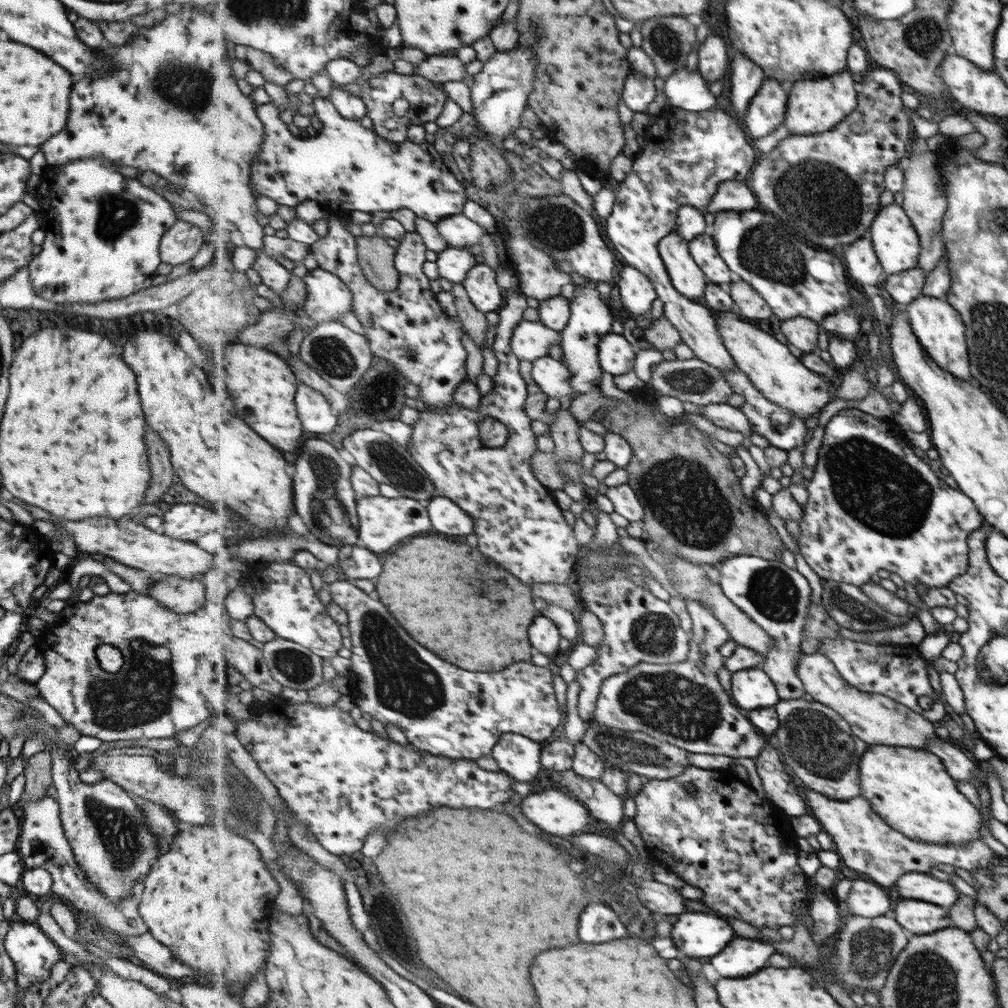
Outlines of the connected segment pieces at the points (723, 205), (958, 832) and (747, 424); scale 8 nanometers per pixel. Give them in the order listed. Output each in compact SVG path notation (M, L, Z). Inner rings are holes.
M732 180L719 185L717 194L707 206L707 210L711 213L721 211L743 212L755 210L759 203L755 192L749 190L749 186L745 182Z
M870 745L860 763L862 794L893 830L927 844L965 844L980 839L982 815L957 791L939 757L923 748Z
M683 402L687 414L697 413L703 415L707 420L729 430L736 430L749 435L752 432L752 424L749 417L740 407L727 404L695 404L694 402Z

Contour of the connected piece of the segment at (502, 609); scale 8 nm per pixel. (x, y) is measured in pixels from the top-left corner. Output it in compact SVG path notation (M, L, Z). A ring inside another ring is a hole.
M439 536L413 538L395 554L385 558L385 570L377 582L377 590L383 604L395 612L397 620L407 628L407 632L411 632L411 636L415 636L415 640L427 644L427 648L439 652L441 656L447 656L449 646L451 664L459 664L471 672L479 672L481 662L483 670L501 672L513 662L530 661L535 653L530 641L529 626L540 614L533 604L531 585L489 562L477 548L467 544L449 542Z

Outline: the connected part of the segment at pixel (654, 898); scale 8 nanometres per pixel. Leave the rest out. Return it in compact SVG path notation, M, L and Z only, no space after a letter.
M652 878L639 881L637 896L653 914L676 914L679 916L687 912L685 910L686 899L681 896L679 890Z

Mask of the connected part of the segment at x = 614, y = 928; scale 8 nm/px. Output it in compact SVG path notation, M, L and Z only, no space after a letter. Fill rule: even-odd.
M592 902L587 906L587 912L583 912L579 936L583 942L603 944L625 938L628 934L627 926L619 920L615 910L611 910L609 905L603 902Z

